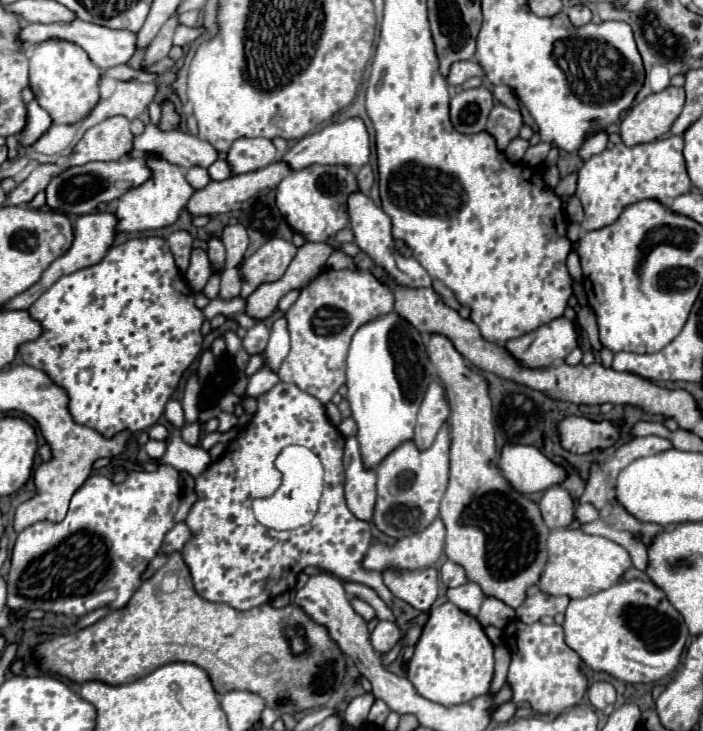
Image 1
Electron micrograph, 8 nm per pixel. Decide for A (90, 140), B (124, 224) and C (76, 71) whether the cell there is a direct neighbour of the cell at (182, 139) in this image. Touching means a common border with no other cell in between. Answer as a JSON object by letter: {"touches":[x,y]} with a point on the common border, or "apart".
{"A":{"touches":[129,146]},"B":{"touches":[169,163]},"C":"apart"}

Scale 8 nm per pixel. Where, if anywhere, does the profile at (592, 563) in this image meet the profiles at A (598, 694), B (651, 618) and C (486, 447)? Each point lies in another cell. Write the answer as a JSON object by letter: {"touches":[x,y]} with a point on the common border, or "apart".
{"A":"apart","B":{"touches":[602,590]},"C":{"touches":[546,559]}}

